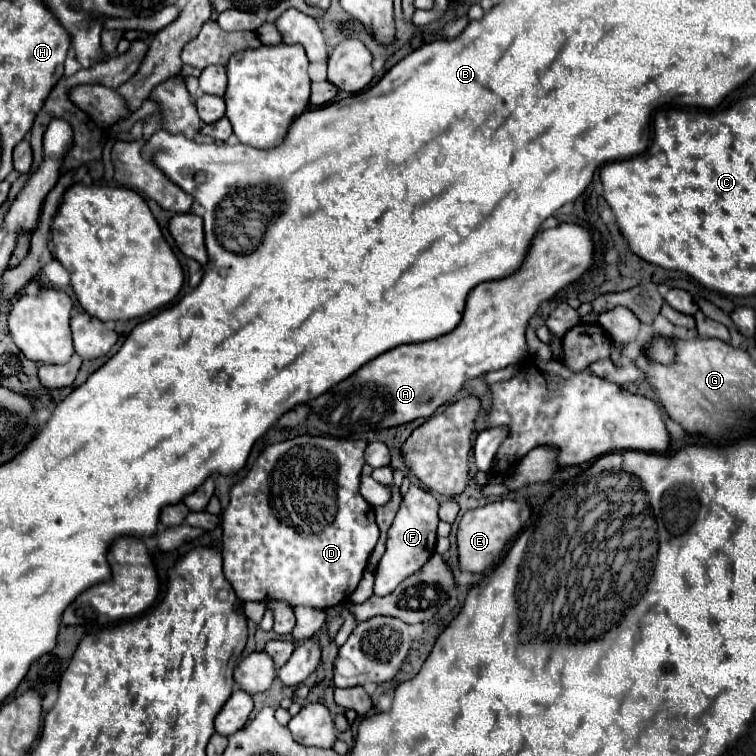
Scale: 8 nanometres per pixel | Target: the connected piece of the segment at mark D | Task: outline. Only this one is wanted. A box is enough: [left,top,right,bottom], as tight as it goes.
[223,436,379,610]

